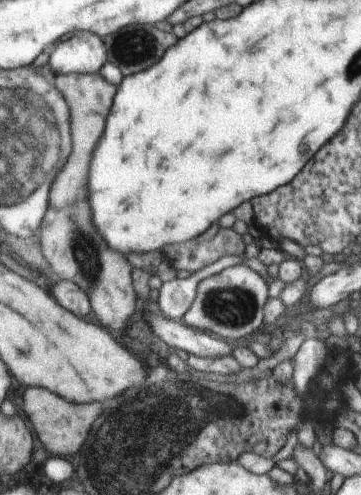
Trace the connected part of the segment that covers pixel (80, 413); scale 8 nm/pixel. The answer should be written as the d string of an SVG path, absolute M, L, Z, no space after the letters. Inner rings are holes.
M32 386L25 389L25 393L23 393L23 409L30 420L29 423L33 431L38 435L40 443L43 443L44 449L48 453L52 453L52 455L63 458L76 455L80 451L80 447L84 445L84 441L86 441L86 437L90 433L92 423L102 413L100 403L76 405L76 403L68 403L66 399L46 388ZM78 427L80 427L80 435L78 435Z

